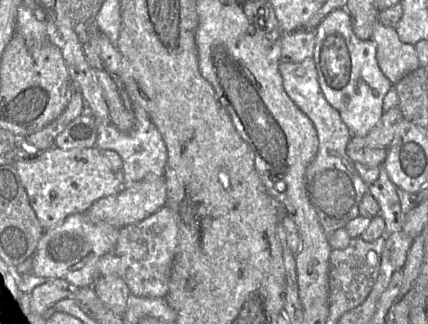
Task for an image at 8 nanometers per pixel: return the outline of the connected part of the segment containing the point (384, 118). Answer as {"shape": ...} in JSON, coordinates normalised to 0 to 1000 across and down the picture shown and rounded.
{"shape":[[[921,330],[895,346],[879,389],[848,423],[818,432],[808,466],[839,463],[850,454],[907,460],[925,404],[925,386],[942,367],[932,330]]]}

